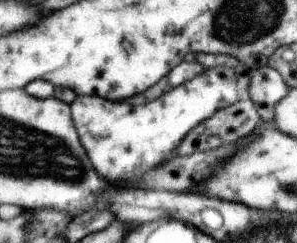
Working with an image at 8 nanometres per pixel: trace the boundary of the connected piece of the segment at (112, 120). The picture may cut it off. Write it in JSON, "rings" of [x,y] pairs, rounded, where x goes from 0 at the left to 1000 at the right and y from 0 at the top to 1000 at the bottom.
{"rings":[[[811,255],[788,280],[707,276],[657,309],[636,337],[593,354],[582,370],[485,432],[448,432],[434,416],[370,416],[320,391],[259,391],[232,432],[256,535],[266,543],[313,691],[340,700],[340,716],[354,716],[354,741],[387,757],[401,741],[434,741],[434,733],[461,741],[461,724],[471,728],[549,663],[566,663],[569,642],[589,642],[579,617],[663,510],[697,494],[731,453],[778,436],[811,403],[832,399],[835,354],[848,329],[845,296],[848,288]]]}

